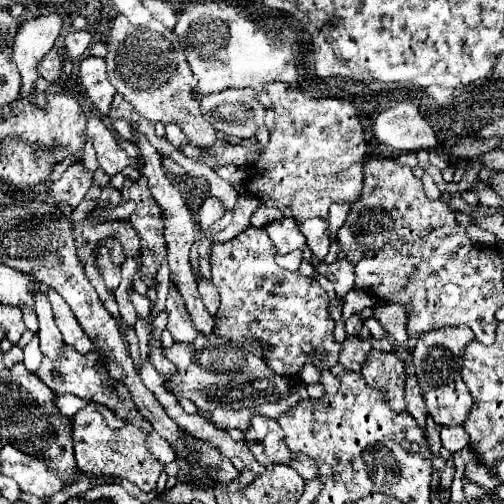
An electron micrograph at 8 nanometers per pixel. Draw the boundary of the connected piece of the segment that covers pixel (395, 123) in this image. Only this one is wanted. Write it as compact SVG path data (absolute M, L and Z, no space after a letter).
M401 102L381 112L375 118L373 132L381 144L387 144L399 152L437 148L433 128L423 120L417 106L411 102Z

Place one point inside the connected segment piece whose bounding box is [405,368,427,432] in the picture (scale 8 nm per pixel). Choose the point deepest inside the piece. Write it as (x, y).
(414, 406)

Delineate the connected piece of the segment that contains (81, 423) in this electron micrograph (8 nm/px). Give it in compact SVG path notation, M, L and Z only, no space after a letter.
M87 406L73 416L75 458L81 472L87 472L93 476L119 476L133 482L143 492L151 492L157 486L159 474L163 472L163 464L149 452L145 438L147 438L147 432L131 422L121 430L109 428L101 412L93 406Z

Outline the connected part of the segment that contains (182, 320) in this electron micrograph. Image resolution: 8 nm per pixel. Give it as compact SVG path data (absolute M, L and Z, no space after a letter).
M171 284L171 288L169 288L165 312L169 316L167 330L173 334L175 342L193 342L197 338L197 330L193 328L189 312L187 312L183 298L179 296L179 290L175 288L175 284Z

